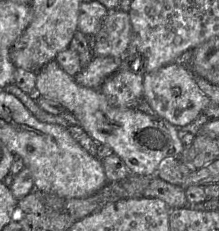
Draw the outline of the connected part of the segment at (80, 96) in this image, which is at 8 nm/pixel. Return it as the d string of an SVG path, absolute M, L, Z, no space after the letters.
M50 61L36 73L36 92L39 96L61 103L71 112L88 135L98 144L109 146L127 165L132 174L155 176L167 158L179 158L185 145L178 128L161 122L138 109L117 108L109 104L99 89L77 84L56 62Z

